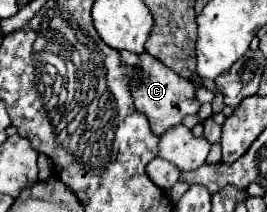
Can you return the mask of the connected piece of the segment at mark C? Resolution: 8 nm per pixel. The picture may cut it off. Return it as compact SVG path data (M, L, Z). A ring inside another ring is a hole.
M149 53L139 55L139 65L133 67L137 79L131 79L131 95L135 101L135 109L149 119L149 127L155 135L163 135L169 127L181 123L185 115L195 115L199 103L195 101L195 85L189 79L175 75L167 65L155 59Z

